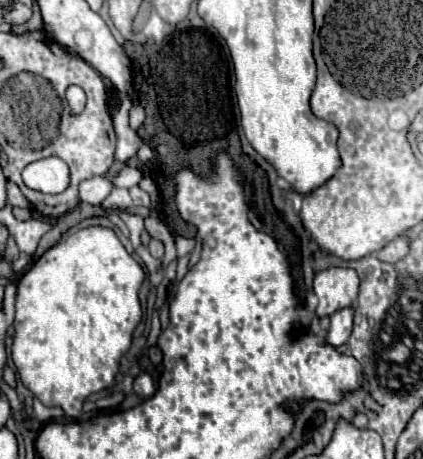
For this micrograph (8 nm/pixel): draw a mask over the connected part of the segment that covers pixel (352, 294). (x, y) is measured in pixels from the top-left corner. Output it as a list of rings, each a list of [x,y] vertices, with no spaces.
[[[329,267],[315,275],[313,291],[319,297],[315,307],[317,317],[333,315],[341,307],[355,303],[359,293],[359,275],[351,267]]]

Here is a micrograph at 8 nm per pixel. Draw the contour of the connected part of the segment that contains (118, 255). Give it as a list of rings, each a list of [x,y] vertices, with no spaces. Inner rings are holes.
[[[89,225],[57,245],[47,249],[17,283],[15,303],[15,337],[11,357],[23,385],[47,407],[61,407],[65,415],[79,417],[83,399],[91,393],[107,389],[117,371],[119,361],[129,351],[133,331],[141,323],[143,311],[139,289],[145,281],[143,267],[127,253],[113,229]]]

